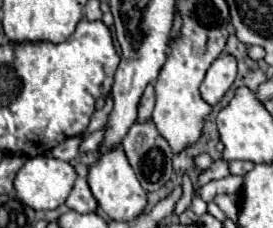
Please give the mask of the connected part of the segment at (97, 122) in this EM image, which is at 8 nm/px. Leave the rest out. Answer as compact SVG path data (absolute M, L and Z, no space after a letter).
M107 93L107 97L105 97L105 107L103 107L101 111L95 111L95 115L93 115L93 119L91 119L91 123L89 123L89 127L87 127L87 131L83 131L83 133L79 133L79 135L91 135L91 133L99 131L99 129L105 125L107 115L111 113L111 105L113 105L113 99L111 99L111 93Z

